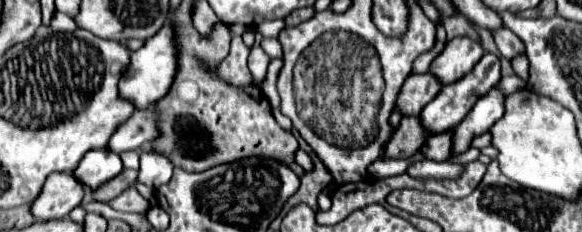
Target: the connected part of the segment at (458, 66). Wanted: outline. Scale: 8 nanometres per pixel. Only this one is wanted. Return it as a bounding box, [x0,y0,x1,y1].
[430,37,484,85]

